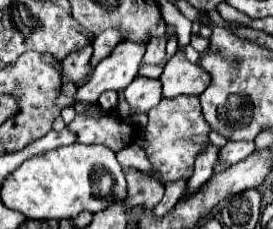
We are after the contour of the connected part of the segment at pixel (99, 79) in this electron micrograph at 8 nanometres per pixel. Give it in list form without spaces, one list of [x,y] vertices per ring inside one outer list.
[[[134,41],[118,43],[112,49],[112,53],[106,55],[96,65],[94,77],[86,85],[78,87],[74,95],[74,103],[60,109],[60,117],[64,119],[64,123],[68,125],[74,119],[76,103],[96,103],[104,91],[126,89],[126,85],[130,85],[130,81],[138,75],[138,67],[140,67],[144,49],[146,45],[138,45]]]

